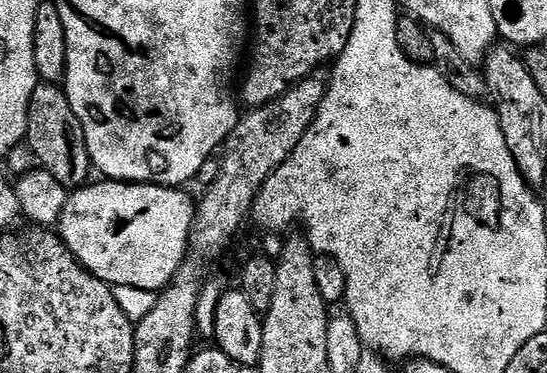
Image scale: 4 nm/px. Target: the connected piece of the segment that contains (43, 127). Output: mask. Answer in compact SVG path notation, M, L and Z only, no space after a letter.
M40 83L30 97L26 146L35 164L54 175L67 190L75 191L89 184L88 176L93 176L94 166L86 147L86 135L78 115L74 115L74 107L70 107L68 94L59 84Z

